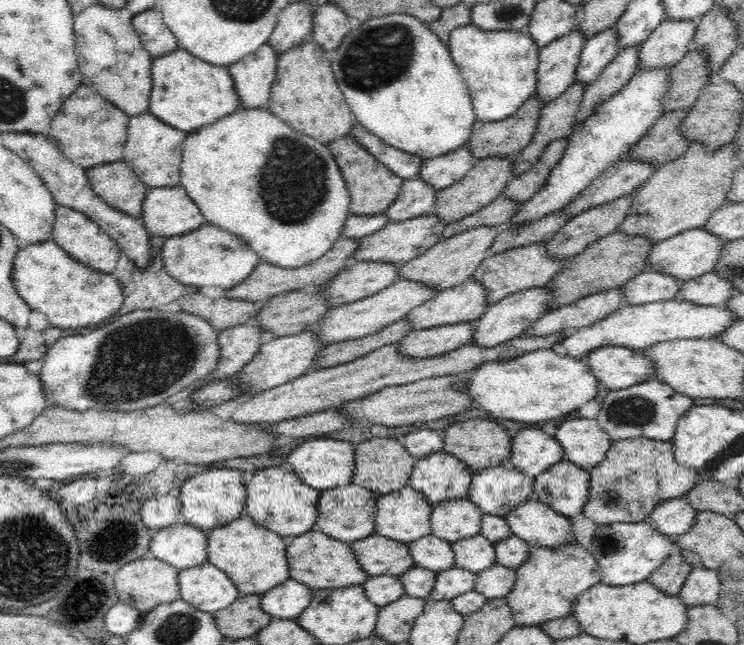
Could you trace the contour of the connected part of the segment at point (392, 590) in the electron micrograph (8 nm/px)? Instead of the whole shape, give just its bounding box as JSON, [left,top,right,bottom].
[361,575,405,607]

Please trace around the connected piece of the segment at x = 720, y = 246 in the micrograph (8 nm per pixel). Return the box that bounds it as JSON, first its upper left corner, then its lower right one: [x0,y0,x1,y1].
[645,228,726,282]

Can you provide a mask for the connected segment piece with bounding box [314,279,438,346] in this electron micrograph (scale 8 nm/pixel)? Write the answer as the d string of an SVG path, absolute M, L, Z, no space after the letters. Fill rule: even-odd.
M399 279L372 296L331 308L324 314L324 318L318 322L317 327L314 328L314 333L318 335L319 340L325 346L336 342L362 338L362 336L374 334L374 332L378 332L378 330L382 330L382 328L386 328L386 326L390 326L394 322L406 319L406 316L410 314L410 310L422 306L424 302L428 302L430 298L433 298L436 293L438 292L432 290L432 287L422 282Z

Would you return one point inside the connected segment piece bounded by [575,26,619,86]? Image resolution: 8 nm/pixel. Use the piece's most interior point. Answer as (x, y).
(600, 49)

